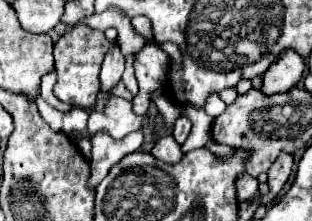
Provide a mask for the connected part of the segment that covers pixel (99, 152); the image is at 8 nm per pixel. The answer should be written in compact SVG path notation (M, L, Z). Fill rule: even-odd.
M138 130L131 132L123 139L114 140L114 138L110 138L110 134L96 132L96 134L92 134L90 142L92 142L92 160L90 160L92 178L88 180L88 186L96 188L100 184L100 180L108 174L108 170L118 160L122 160L130 152L136 152L142 146L144 134Z

